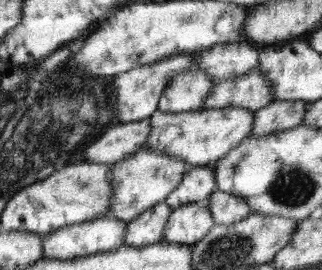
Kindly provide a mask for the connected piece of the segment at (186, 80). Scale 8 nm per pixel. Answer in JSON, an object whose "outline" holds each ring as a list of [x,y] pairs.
{"outline":[[[203,70],[179,73],[163,89],[158,109],[164,113],[202,111],[203,103],[213,91],[213,81]]]}

